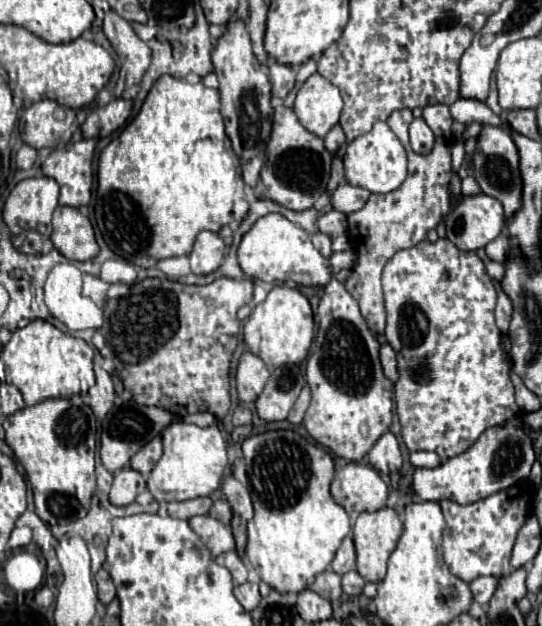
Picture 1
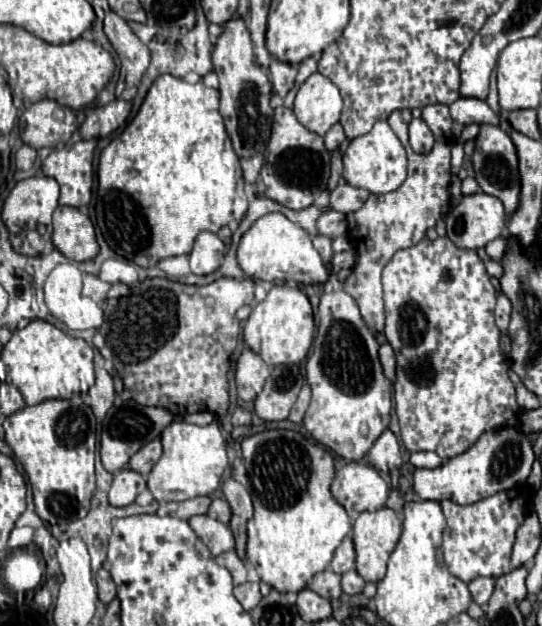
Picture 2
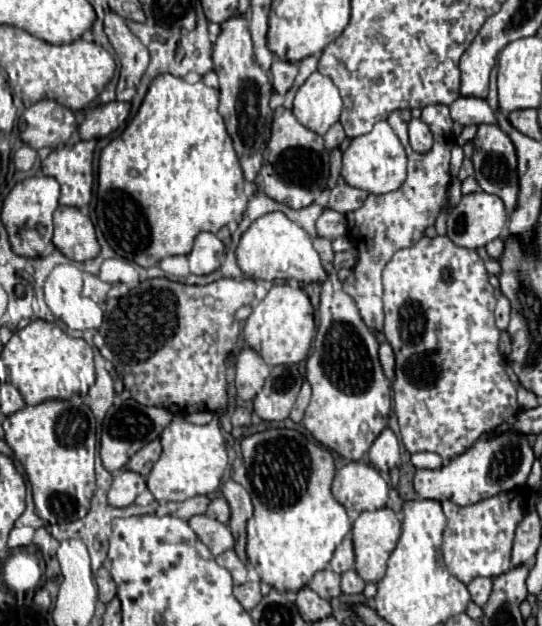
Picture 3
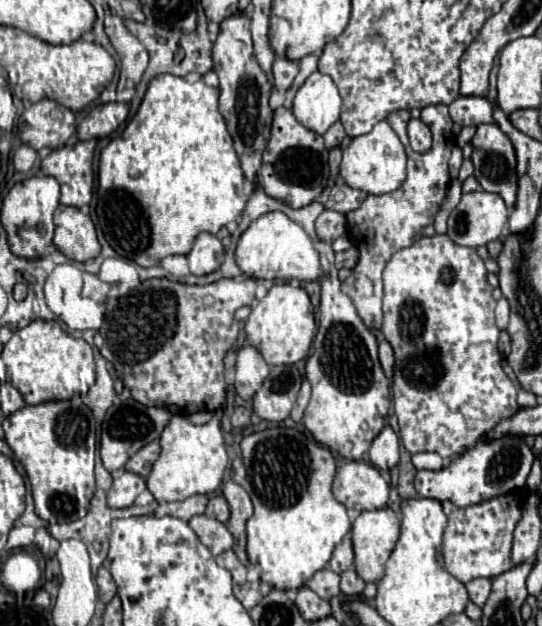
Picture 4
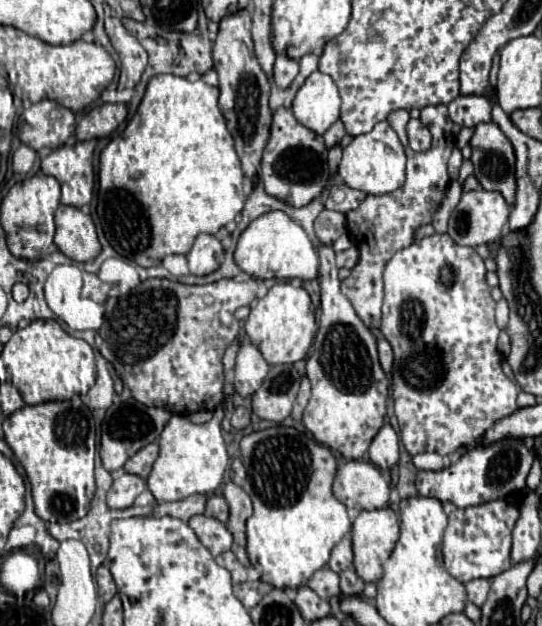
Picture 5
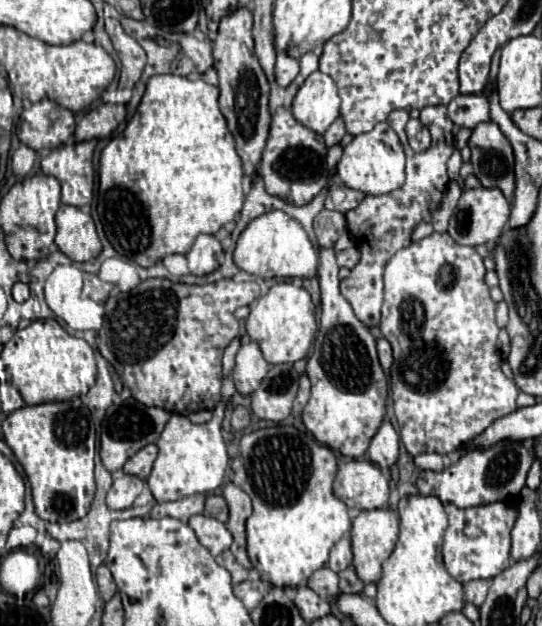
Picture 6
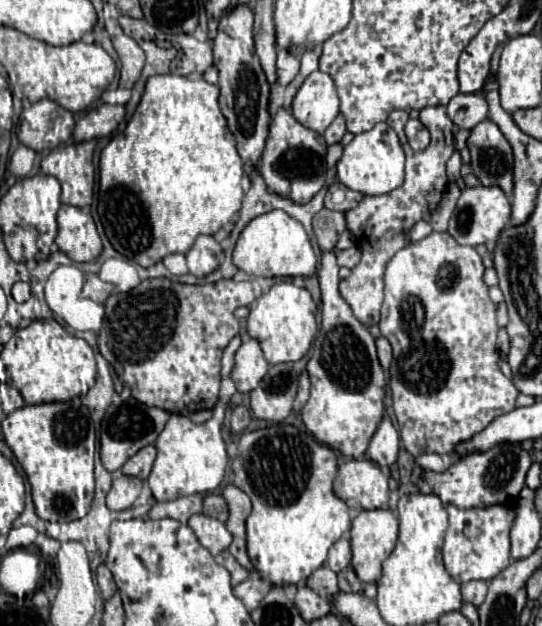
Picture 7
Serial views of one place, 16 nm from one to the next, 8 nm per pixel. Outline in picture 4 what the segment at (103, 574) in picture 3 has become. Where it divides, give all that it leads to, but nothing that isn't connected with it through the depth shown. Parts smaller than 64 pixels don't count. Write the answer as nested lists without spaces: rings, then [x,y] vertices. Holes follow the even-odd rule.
[[[102,566],[102,568],[96,572],[96,584],[98,584],[98,596],[100,596],[100,600],[102,600],[104,604],[108,604],[108,602],[116,596],[116,584],[114,584],[114,580],[112,580],[108,568]]]

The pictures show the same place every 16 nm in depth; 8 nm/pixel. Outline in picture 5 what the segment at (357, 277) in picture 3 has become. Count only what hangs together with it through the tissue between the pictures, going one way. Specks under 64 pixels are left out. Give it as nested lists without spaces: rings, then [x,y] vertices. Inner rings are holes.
[[[444,104],[426,106],[422,108],[422,122],[432,132],[432,148],[428,152],[412,152],[406,138],[406,124],[408,124],[408,110],[396,110],[388,116],[388,124],[398,134],[400,142],[406,148],[408,164],[406,164],[406,182],[402,188],[382,194],[382,196],[366,196],[360,208],[346,214],[348,232],[352,234],[352,242],[360,250],[360,262],[352,268],[348,280],[342,282],[342,292],[352,300],[356,314],[360,320],[370,328],[380,328],[382,322],[382,270],[386,262],[392,258],[394,252],[412,244],[416,232],[424,224],[432,224],[436,210],[440,208],[446,188],[448,188],[448,158],[454,148],[454,134],[452,134],[452,120],[448,116],[448,108]]]

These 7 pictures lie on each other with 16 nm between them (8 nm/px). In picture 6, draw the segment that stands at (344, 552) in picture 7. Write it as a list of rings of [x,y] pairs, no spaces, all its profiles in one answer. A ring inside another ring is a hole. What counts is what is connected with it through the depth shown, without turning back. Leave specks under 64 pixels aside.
[[[344,536],[332,550],[330,550],[330,560],[328,568],[334,572],[342,572],[344,568],[352,566],[352,546],[350,546],[350,536]]]

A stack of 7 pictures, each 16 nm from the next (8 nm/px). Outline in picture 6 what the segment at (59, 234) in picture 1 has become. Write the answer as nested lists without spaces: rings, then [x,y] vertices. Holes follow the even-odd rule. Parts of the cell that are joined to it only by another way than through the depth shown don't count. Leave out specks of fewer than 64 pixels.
[[[60,206],[56,212],[56,246],[74,262],[94,260],[102,244],[96,234],[96,226],[90,214],[76,206]]]

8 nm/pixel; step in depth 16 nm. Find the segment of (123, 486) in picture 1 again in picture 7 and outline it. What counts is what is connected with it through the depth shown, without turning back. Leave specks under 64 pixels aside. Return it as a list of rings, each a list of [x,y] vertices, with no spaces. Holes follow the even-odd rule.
[[[122,474],[120,478],[114,480],[114,484],[106,496],[106,504],[112,510],[126,510],[134,504],[134,500],[138,498],[140,492],[142,492],[142,480]]]

